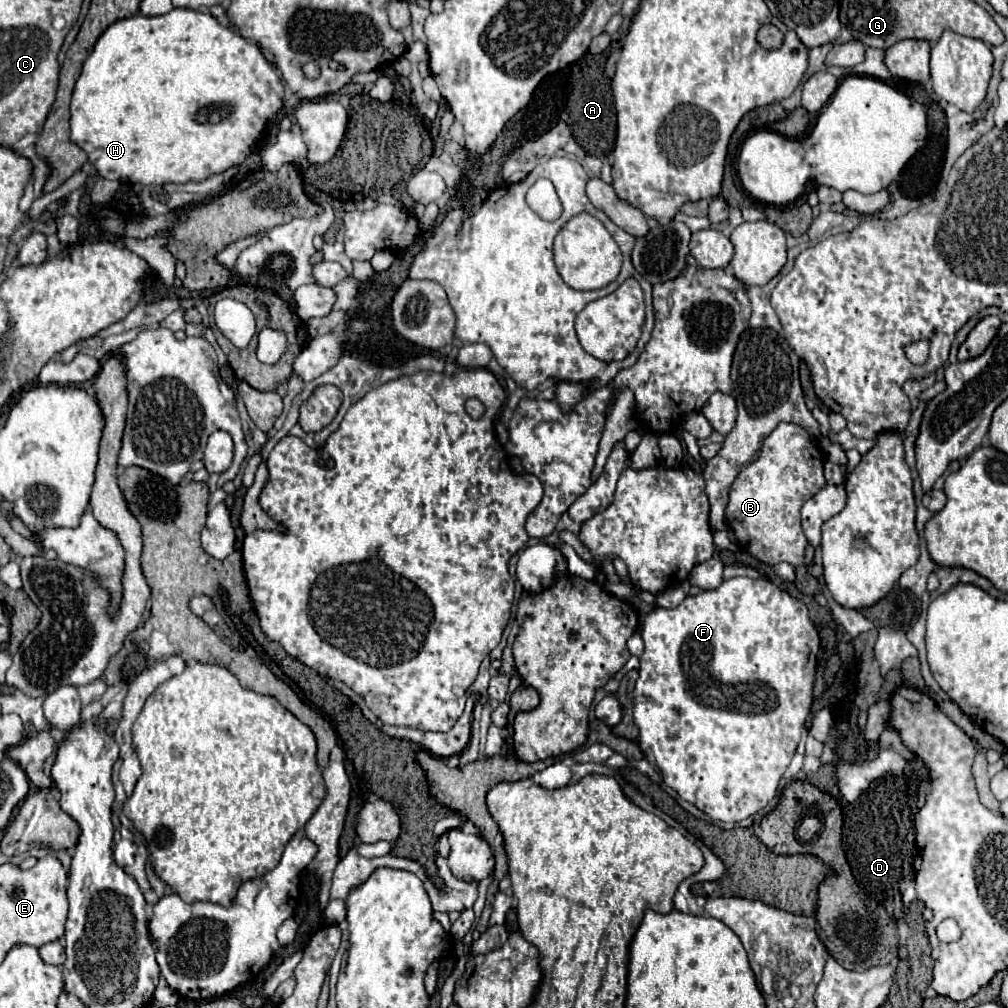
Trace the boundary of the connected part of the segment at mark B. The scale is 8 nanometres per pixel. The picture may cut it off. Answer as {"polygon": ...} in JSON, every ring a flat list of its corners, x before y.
{"polygon":[[779,423,775,431,763,441,759,459,741,469,729,491,727,523,737,541,759,561,775,565,787,561,801,565,807,537,801,529,801,505,825,487,823,457,811,435,795,423]]}

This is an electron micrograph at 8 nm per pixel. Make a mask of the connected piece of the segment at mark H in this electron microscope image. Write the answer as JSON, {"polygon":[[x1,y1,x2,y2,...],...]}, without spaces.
{"polygon":[[173,9,173,11,169,11,167,15,159,15,159,17,133,15,133,17,127,17,127,19,115,21,111,27,107,27,107,31,97,39,93,51,89,53,89,57,87,57,85,63,83,63,83,71,81,71,77,83,75,83,75,91,73,91,73,99,71,99,71,119,69,119,71,141,73,141,79,149,83,149,83,151,87,153,91,165,93,165,93,167,99,171,99,175,105,177,105,179,121,179,121,181,127,181,127,183,133,183,133,185,165,185,165,183,177,183,177,185,181,185,181,183,189,183,189,181,199,183,199,181,205,181,205,179,211,177,211,175,223,173,223,171,229,169,231,165,239,165,239,163,243,163,243,161,253,153,253,149,259,145,259,139,261,139,261,135,263,135,263,131,265,131,265,123,269,121,269,117,273,117,273,115,281,109,283,89,285,89,285,85,281,87,281,77,279,77,279,73,277,73,277,71,271,67,271,63,263,57,261,49,259,49,255,43,251,43,251,41,243,39,241,35,237,35,235,29,231,29,231,27,229,27,229,29,227,29,227,27,221,27,221,25,217,23,217,19,211,17,211,15,207,15,207,13,199,13,199,11,193,11,193,9]]}

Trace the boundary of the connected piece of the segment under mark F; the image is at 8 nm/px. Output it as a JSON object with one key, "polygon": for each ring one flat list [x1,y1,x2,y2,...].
{"polygon":[[733,577,723,581,717,589,701,591,695,597,685,597,685,601,675,609,653,609,643,617,641,637,645,643,645,651,641,655,639,679,633,691,633,717,639,727,639,747,643,755,655,765,663,777,663,781,679,793,681,799,689,801,705,815,717,821,743,821,749,815,763,809,777,793,777,785,785,769,789,767,797,743,801,739,801,731,805,727,807,715,813,703,813,683,815,683,815,657,819,651,819,633,809,619,805,603,791,597,787,591,779,589,767,579,749,579,749,577]]}

